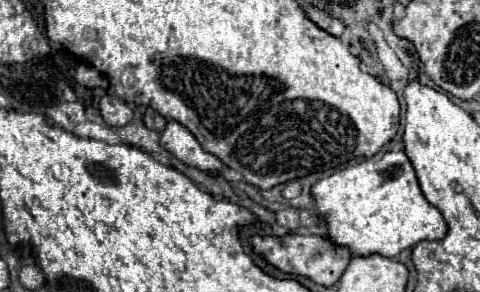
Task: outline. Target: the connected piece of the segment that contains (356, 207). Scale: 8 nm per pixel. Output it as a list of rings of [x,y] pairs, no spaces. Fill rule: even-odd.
[[[388,151],[378,161],[362,161],[336,171],[312,185],[316,217],[326,227],[326,239],[336,247],[348,247],[350,255],[398,257],[402,249],[424,239],[442,239],[448,231],[442,213],[432,207],[416,181],[416,173],[404,151]]]

